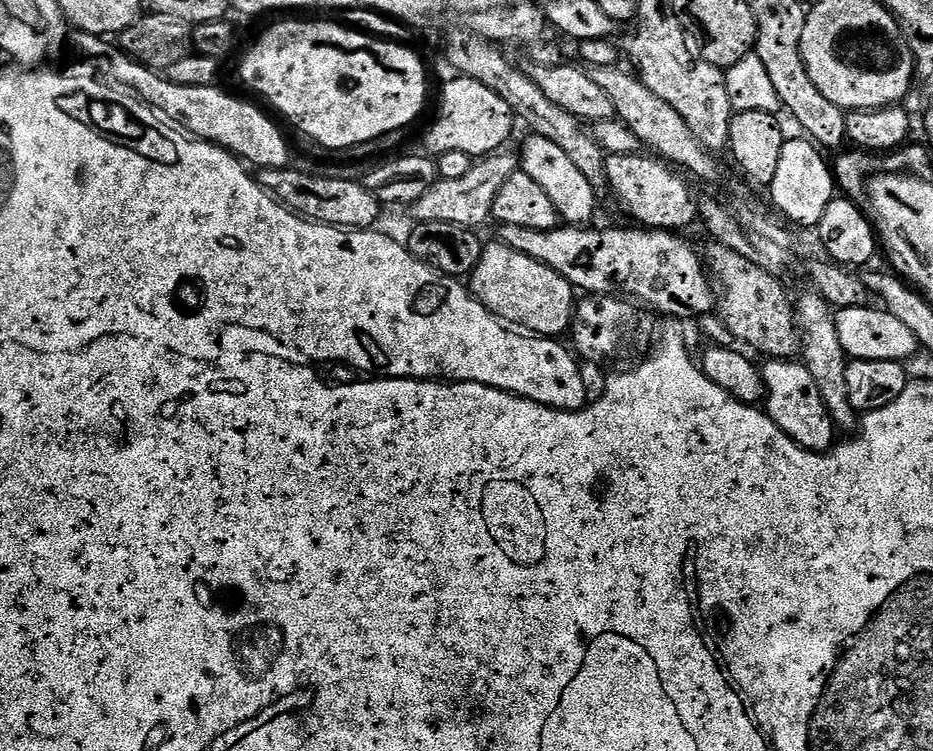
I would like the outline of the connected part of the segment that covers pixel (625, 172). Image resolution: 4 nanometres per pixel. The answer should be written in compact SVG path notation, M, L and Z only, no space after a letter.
M648 154L608 156L606 175L611 195L620 199L621 206L636 219L633 221L637 225L649 230L684 230L680 228L688 228L692 223L697 223L698 200L692 197L688 189L689 181L664 160Z

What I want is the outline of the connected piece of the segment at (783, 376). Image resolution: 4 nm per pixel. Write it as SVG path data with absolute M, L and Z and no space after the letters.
M769 359L765 364L768 365L763 365L762 371L764 373L764 391L766 393L768 417L795 444L802 446L807 452L828 451L837 443L838 429L832 423L828 408L824 405L818 382L814 382L814 374L810 374L808 365L797 362L795 359Z

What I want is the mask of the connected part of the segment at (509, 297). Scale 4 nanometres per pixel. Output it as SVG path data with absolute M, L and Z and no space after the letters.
M502 242L495 243L485 243L482 258L470 277L470 291L476 301L509 325L519 326L525 333L563 337L563 332L565 335L572 327L574 305L578 300L571 282L550 266L539 264L534 258Z

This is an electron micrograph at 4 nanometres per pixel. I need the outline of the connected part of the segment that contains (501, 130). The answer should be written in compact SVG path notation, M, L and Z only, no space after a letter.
M456 74L453 77L440 96L440 113L428 132L427 151L439 157L450 150L462 150L462 154L470 154L473 158L499 153L511 138L512 127L518 124L511 106L494 94L490 86L482 86L482 82L469 76Z

